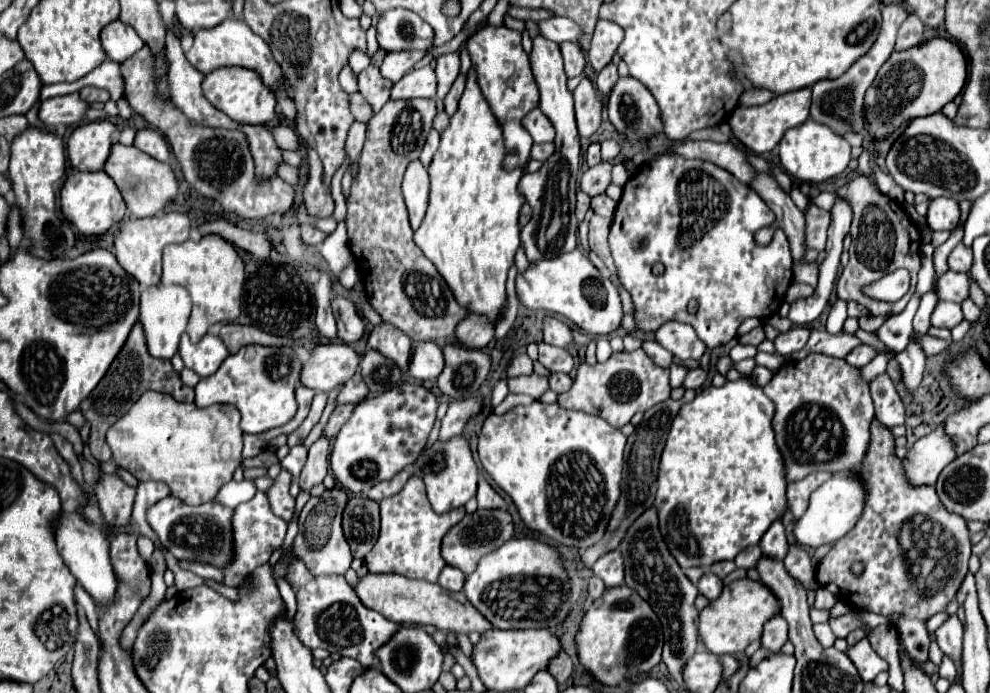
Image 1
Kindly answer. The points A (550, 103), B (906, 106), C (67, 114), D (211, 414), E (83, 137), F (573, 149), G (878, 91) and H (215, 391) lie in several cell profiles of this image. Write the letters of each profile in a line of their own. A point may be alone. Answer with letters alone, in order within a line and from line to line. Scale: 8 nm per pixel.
A F
B G
C
D
E
H

